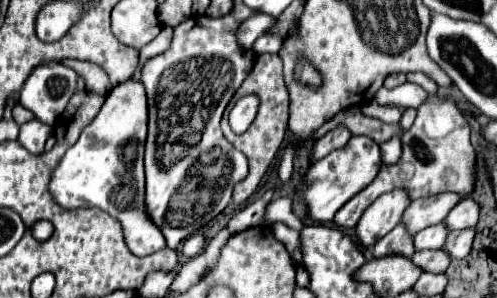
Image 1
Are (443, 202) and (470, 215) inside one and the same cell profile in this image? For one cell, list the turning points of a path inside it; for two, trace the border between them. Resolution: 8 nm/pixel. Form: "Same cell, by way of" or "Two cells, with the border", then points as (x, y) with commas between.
Two cells, with the border (444, 222), (449, 211), (452, 211), (453, 207), (456, 207), (457, 203), (462, 201), (462, 198)

